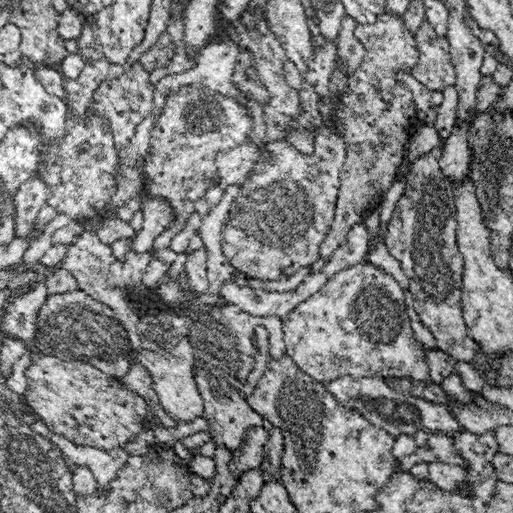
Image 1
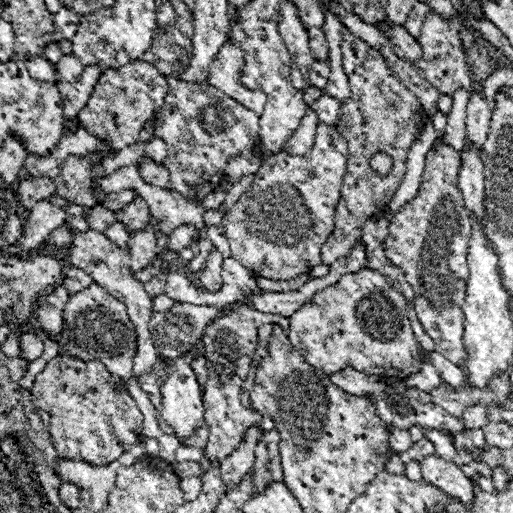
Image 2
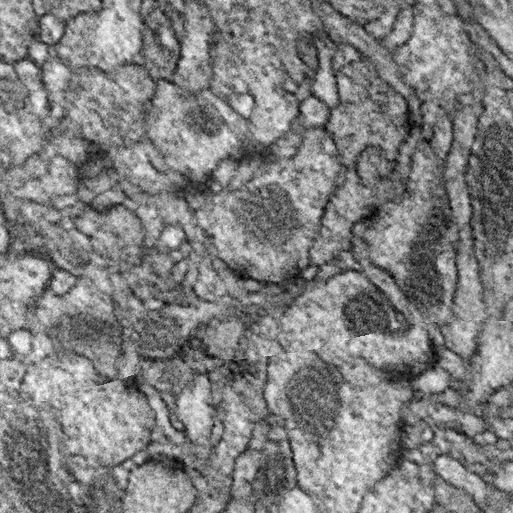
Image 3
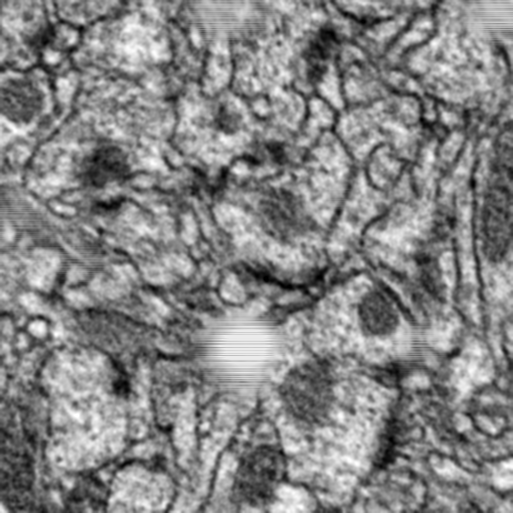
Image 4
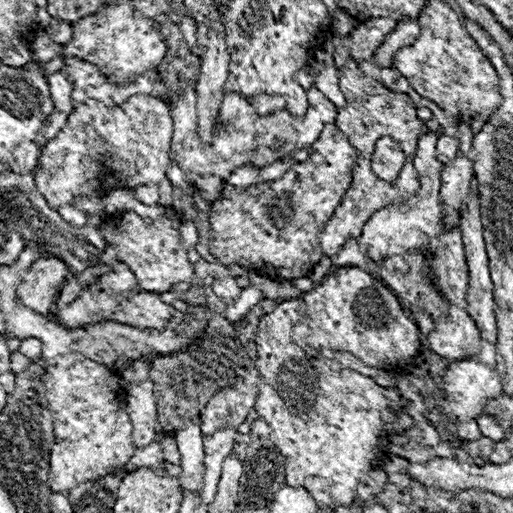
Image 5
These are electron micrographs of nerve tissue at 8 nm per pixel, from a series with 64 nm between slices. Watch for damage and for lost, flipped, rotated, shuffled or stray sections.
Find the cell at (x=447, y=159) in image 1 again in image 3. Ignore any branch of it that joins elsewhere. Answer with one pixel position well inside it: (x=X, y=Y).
(x=458, y=192)

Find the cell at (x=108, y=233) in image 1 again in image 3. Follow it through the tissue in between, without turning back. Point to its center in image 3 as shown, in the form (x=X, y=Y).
(x=106, y=244)

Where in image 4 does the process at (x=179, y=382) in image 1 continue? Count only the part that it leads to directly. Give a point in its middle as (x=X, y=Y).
(x=184, y=432)

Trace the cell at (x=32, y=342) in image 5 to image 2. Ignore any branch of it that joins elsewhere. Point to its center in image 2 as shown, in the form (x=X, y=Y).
(x=32, y=344)

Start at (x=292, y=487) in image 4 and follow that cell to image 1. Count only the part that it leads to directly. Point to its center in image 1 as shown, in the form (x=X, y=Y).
(x=273, y=507)

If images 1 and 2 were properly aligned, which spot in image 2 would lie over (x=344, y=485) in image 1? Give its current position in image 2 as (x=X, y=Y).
(x=344, y=475)

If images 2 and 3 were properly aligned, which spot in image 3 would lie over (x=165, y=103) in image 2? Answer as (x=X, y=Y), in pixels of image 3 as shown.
(x=153, y=105)

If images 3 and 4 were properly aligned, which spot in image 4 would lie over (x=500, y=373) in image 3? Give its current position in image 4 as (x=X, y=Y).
(x=482, y=372)

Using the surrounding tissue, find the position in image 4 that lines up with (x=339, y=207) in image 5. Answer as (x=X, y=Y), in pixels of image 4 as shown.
(x=337, y=216)

